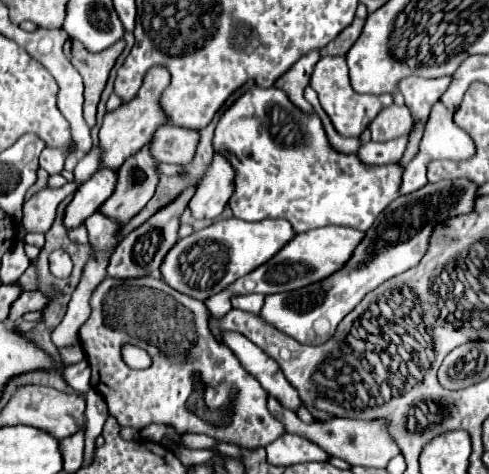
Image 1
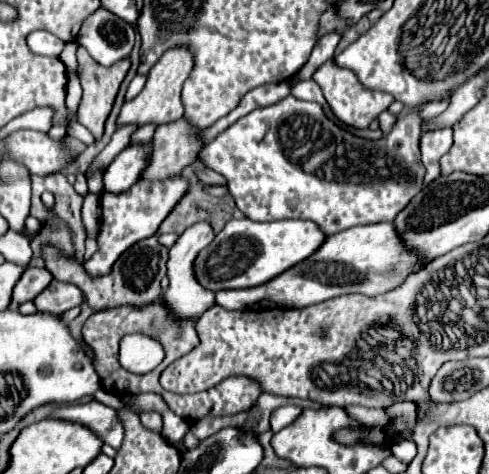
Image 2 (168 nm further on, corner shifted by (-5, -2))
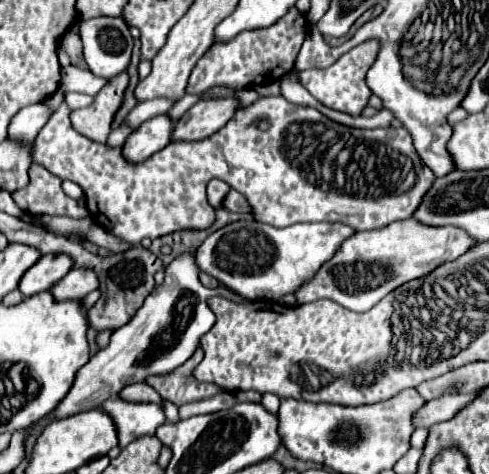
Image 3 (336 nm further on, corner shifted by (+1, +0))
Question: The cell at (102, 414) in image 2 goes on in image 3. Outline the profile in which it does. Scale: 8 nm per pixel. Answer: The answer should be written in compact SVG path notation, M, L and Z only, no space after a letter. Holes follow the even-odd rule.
M114 397L108 399L102 407L118 427L120 447L126 447L142 435L154 435L154 431L166 421L162 407L156 403L132 403Z

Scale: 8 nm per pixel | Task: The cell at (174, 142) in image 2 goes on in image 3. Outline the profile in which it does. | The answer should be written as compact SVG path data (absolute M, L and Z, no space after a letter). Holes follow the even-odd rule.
M204 99L178 119L172 139L198 141L216 133L240 109L238 99Z

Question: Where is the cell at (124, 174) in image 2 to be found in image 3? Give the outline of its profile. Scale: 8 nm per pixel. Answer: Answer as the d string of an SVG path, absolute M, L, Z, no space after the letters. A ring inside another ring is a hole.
M156 115L144 121L124 143L124 157L132 163L140 163L158 153L170 143L174 121L168 115Z

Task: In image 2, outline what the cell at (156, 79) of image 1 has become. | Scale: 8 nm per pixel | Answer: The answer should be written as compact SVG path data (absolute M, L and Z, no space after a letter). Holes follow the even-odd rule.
M176 47L176 49L168 49L160 61L150 69L148 73L148 81L144 85L144 89L140 91L140 95L132 101L126 101L120 109L120 115L116 119L116 125L136 125L142 127L146 123L172 123L178 121L184 115L182 103L180 103L180 91L182 91L182 83L186 81L186 77L192 71L192 55L188 53L186 47Z

